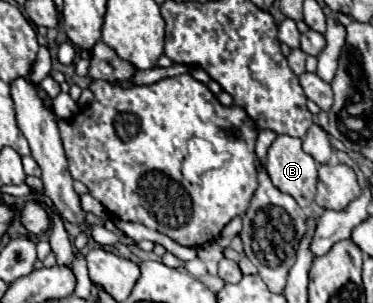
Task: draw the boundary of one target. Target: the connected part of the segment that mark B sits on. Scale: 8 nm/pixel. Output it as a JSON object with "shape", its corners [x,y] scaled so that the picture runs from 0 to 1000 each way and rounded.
{"shape":[[[745,449],[718,488],[713,561],[729,607],[777,640],[804,686],[826,686],[842,667],[847,634],[847,528],[810,495],[810,462],[783,449]]]}

